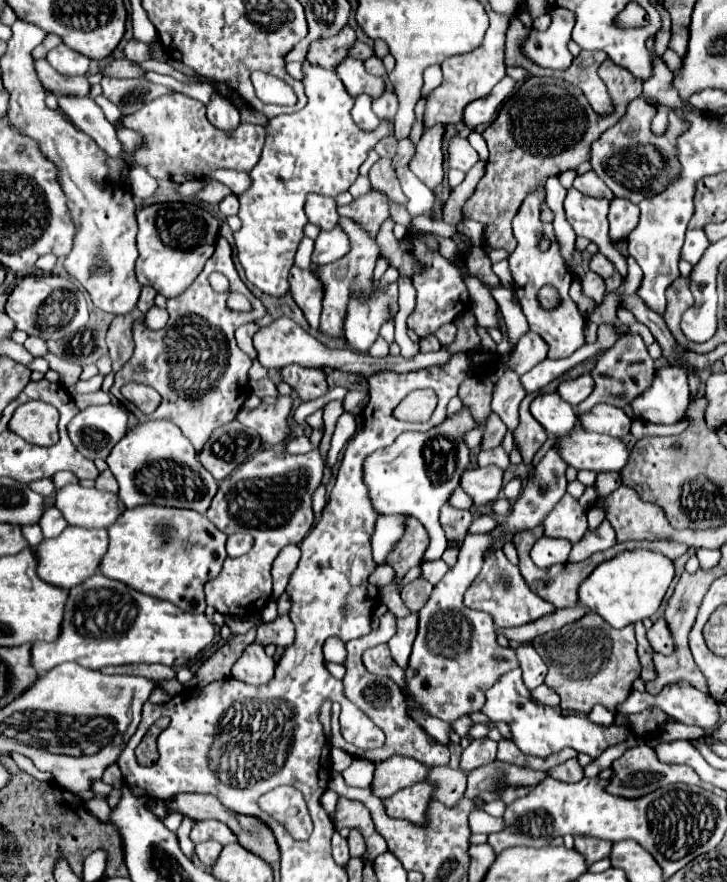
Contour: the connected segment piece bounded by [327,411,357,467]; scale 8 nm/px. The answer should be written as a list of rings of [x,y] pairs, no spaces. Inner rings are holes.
[[[343,411],[341,417],[337,419],[337,427],[335,427],[335,433],[333,433],[333,439],[331,439],[331,449],[329,449],[329,455],[327,455],[329,467],[335,465],[335,461],[337,461],[337,457],[339,457],[339,451],[341,451],[343,445],[355,435],[355,429],[357,429],[355,413]]]

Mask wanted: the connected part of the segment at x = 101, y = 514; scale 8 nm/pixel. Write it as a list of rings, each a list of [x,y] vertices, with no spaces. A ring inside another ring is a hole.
[[[81,485],[63,487],[57,493],[55,507],[63,513],[69,525],[87,529],[107,529],[125,511],[125,505],[117,495]]]

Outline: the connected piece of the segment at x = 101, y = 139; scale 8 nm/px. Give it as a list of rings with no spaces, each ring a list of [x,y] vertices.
[[[57,95],[59,109],[65,113],[81,131],[91,135],[101,149],[107,149],[111,157],[123,157],[123,145],[117,139],[115,127],[103,117],[103,111],[91,97],[75,97],[75,95]]]

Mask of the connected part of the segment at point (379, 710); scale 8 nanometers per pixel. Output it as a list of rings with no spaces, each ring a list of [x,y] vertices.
[[[387,611],[383,617],[381,617],[381,625],[377,631],[371,631],[367,637],[359,637],[359,639],[353,639],[347,643],[347,651],[349,651],[349,657],[347,657],[347,675],[343,679],[343,685],[345,685],[345,693],[347,693],[347,699],[351,703],[355,703],[361,711],[365,711],[365,715],[385,733],[385,743],[383,747],[379,749],[369,749],[369,751],[357,751],[353,745],[347,745],[339,733],[339,705],[333,705],[333,711],[331,711],[331,745],[333,747],[339,747],[343,751],[347,751],[349,755],[359,755],[361,759],[367,759],[371,763],[381,763],[393,755],[403,755],[403,757],[411,757],[411,759],[417,759],[419,763],[427,765],[427,767],[439,767],[439,765],[447,765],[449,763],[449,749],[445,745],[437,745],[437,741],[431,741],[431,737],[427,737],[425,729],[421,729],[407,713],[407,703],[405,703],[405,695],[403,691],[399,689],[399,685],[395,681],[391,681],[389,677],[377,677],[377,675],[371,675],[361,657],[365,653],[367,648],[375,647],[382,643],[387,643],[393,635],[395,635],[395,621],[397,617]]]

